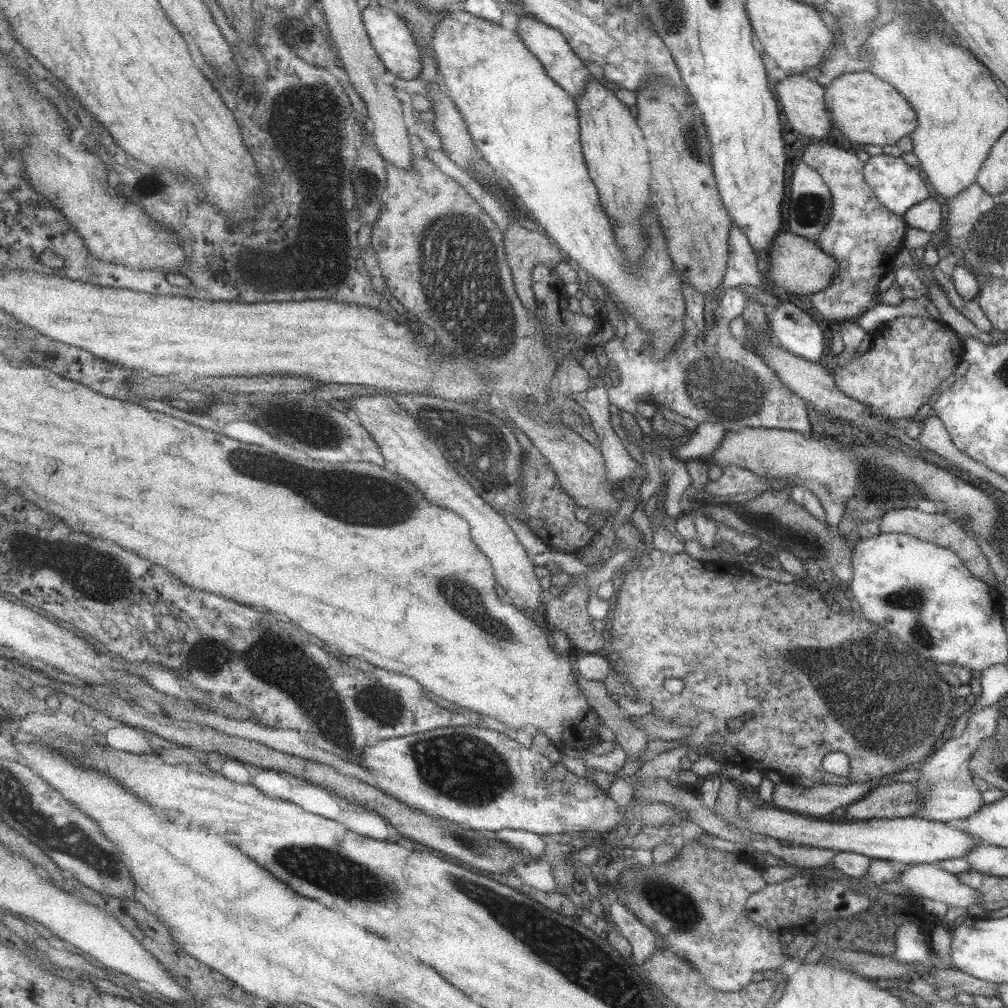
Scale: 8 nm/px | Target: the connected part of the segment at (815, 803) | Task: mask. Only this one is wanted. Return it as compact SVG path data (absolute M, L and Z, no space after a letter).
M876 781L851 782L841 785L816 784L810 787L787 782L774 782L770 806L797 815L823 817L835 808L845 808L866 795Z

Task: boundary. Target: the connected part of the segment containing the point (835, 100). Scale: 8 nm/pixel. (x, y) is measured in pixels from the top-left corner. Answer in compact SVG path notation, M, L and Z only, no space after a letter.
M868 70L848 72L837 76L824 87L823 103L833 128L849 142L859 145L876 145L884 147L895 145L903 136L909 136L915 126L917 117L911 105L890 84Z

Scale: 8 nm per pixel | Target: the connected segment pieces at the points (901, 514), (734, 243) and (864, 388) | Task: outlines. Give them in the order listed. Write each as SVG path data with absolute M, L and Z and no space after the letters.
M900 508L888 510L884 515L881 515L876 521L879 527L879 533L897 533L907 534L924 540L937 546L948 548L954 552L959 560L965 565L965 568L973 575L981 579L985 584L999 588L998 582L994 579L991 570L987 566L987 561L983 553L979 551L979 547L975 543L975 534L973 530L963 528L959 523L956 523L950 516L943 512L926 513L912 508Z
M731 224L728 232L728 260L726 262L726 269L723 273L723 284L720 284L720 289L716 292L716 296L729 289L730 287L738 287L742 289L751 289L752 291L764 292L770 291L768 286L767 290L763 290L761 287L761 282L763 282L763 275L757 270L757 256L755 251L749 242L747 242L747 237L737 228L735 225Z
M919 315L896 316L869 335L870 347L865 353L853 355L851 361L843 367L837 365L832 368L837 389L847 397L864 404L872 414L879 414L887 419L913 420L917 409L925 403L930 403L935 392L950 381L955 367L961 361L962 339L941 320Z

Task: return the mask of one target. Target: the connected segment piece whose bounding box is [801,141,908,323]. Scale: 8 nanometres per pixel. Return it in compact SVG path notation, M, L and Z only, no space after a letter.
M820 141L805 146L801 160L815 170L829 188L832 200L831 218L814 238L814 242L823 253L835 259L838 268L823 290L810 294L809 302L830 323L858 317L877 300L877 284L888 271L893 270L893 261L903 248L908 226L901 216L889 212L875 198L864 182L864 162L853 152Z

